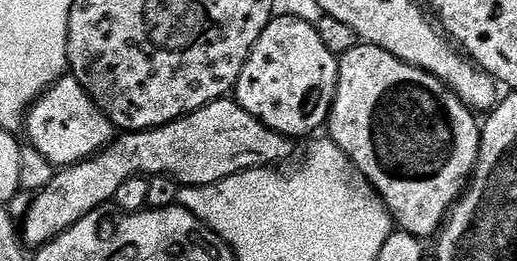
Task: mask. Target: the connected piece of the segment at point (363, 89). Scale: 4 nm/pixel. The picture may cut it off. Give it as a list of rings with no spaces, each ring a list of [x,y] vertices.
[[[358,44],[351,52],[340,55],[337,91],[329,113],[327,134],[347,155],[357,173],[377,191],[377,197],[389,209],[394,223],[416,238],[429,240],[440,231],[454,202],[473,177],[481,147],[481,126],[477,118],[478,115],[435,76],[391,56],[391,52],[383,52],[383,48]]]

